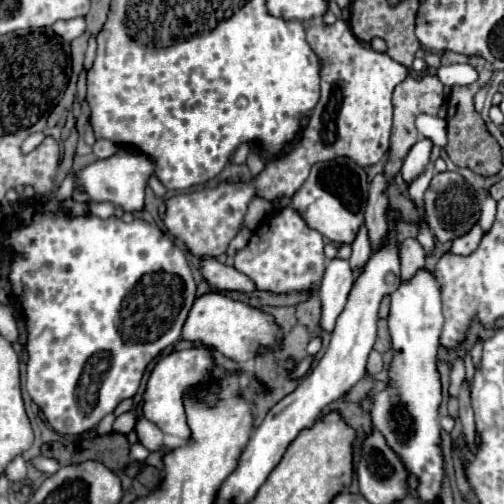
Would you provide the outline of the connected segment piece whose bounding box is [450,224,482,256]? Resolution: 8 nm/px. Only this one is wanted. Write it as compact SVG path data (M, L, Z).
M476 224L476 228L472 228L472 232L468 232L468 236L462 236L460 240L452 242L450 254L454 254L454 256L470 256L478 248L480 240L482 240L482 230Z

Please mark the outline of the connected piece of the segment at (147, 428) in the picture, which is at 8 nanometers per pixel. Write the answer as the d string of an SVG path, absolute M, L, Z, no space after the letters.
M140 418L136 422L136 434L138 434L138 440L150 450L150 452L156 452L164 446L164 434L160 432L160 428L156 428L156 424L148 422L146 418Z

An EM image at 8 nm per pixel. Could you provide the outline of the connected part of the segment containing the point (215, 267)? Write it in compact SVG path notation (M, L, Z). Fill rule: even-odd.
M208 258L202 262L202 274L208 280L208 284L218 290L236 290L236 292L256 292L256 284L238 272L234 266L220 264L214 258Z

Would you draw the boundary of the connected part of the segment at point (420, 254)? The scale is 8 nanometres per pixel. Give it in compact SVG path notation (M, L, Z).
M404 240L400 246L400 268L402 268L402 282L408 282L414 278L418 270L424 268L424 250L418 244L418 240Z

